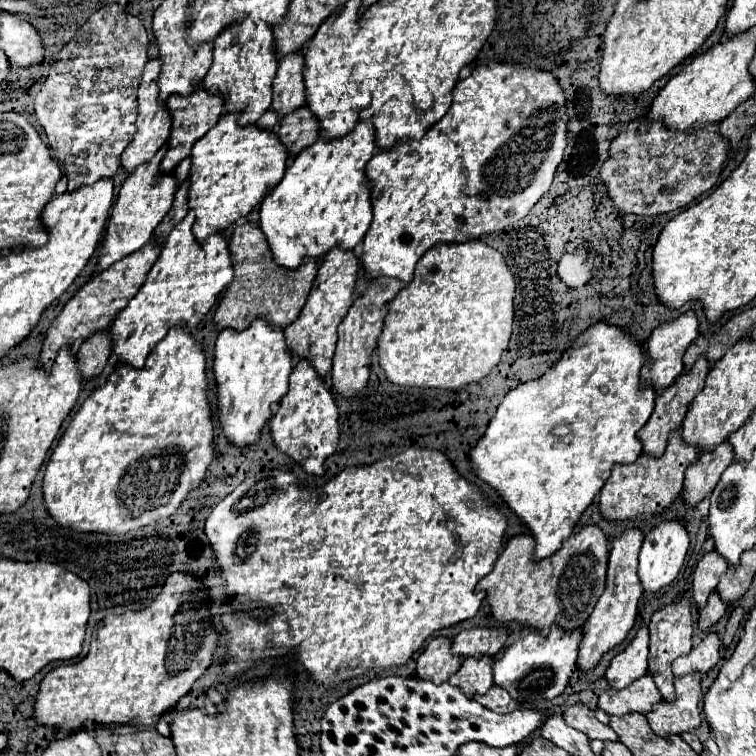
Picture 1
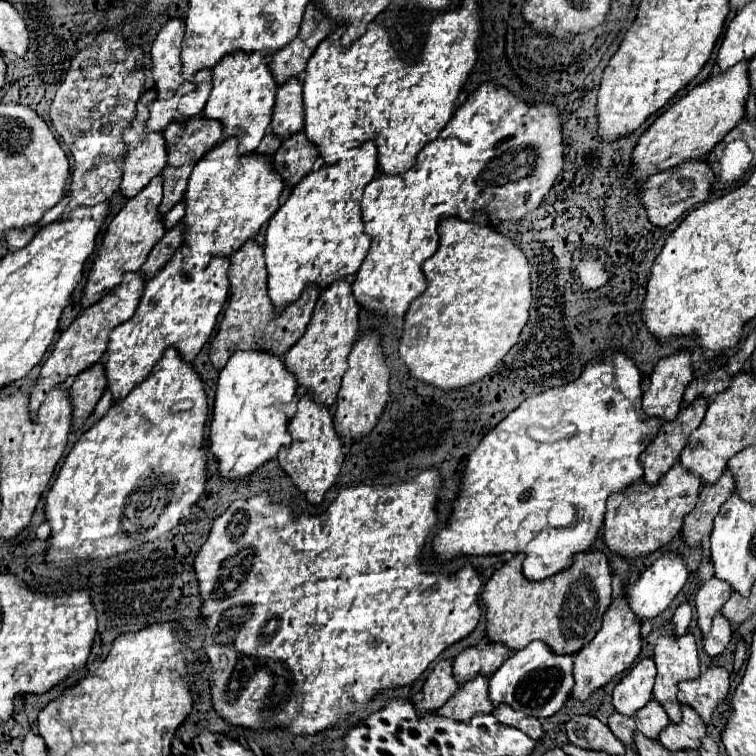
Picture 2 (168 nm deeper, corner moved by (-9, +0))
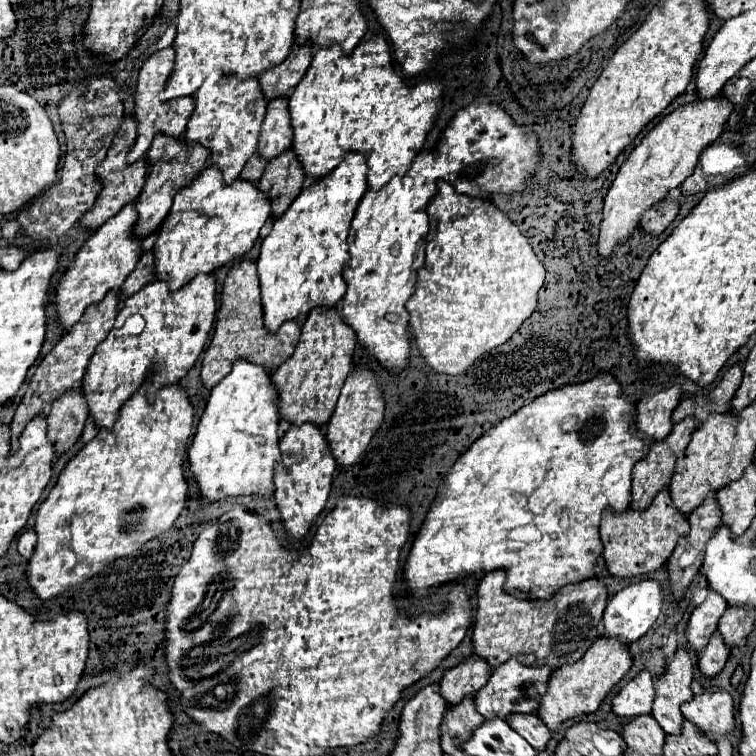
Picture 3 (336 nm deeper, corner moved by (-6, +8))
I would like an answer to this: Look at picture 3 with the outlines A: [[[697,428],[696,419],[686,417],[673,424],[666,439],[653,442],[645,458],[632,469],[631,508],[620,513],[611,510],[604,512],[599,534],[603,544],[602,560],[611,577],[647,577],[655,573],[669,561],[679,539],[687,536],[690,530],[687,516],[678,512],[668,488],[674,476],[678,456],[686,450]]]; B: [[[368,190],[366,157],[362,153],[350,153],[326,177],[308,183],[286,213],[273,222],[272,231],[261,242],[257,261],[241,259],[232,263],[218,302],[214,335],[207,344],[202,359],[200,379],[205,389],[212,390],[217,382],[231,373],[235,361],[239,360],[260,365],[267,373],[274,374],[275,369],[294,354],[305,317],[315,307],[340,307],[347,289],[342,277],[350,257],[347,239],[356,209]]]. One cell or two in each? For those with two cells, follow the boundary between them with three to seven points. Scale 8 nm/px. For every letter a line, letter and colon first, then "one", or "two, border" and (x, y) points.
A: two, border (667, 489), (660, 490), (645, 509), (636, 510), (631, 508)
B: two, border (255, 261), (264, 327), (270, 333), (274, 333), (288, 319), (295, 319), (301, 323)

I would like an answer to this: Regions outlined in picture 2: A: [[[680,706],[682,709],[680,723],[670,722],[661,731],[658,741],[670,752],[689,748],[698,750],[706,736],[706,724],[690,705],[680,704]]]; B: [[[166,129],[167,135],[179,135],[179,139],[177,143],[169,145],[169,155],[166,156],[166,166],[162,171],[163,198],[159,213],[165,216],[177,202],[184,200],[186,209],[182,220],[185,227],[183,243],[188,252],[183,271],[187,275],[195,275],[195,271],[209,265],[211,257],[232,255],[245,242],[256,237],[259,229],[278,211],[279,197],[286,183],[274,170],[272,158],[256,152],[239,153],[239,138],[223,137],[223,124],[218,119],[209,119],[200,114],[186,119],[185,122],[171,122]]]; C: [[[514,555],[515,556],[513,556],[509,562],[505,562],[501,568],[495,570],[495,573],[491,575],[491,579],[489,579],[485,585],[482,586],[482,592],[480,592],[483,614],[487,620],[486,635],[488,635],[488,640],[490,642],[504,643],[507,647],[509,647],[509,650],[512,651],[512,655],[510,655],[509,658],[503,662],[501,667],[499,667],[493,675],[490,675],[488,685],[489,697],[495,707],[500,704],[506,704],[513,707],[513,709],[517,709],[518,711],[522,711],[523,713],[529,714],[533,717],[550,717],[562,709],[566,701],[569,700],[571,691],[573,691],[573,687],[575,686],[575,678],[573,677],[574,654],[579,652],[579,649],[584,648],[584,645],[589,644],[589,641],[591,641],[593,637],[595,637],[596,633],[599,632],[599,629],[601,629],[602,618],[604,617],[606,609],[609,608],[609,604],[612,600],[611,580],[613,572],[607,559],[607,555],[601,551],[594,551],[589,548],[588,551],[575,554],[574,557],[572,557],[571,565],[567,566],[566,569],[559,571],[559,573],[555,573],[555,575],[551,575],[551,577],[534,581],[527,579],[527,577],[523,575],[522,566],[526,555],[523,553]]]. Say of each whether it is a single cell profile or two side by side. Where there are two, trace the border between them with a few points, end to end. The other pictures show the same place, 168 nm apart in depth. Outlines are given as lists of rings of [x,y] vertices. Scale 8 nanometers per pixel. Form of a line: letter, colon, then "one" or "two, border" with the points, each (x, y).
A: one
B: two, border (223, 137), (192, 167), (192, 171), (188, 176), (184, 199)
C: two, border (512, 652), (522, 648), (531, 640), (539, 639), (557, 653), (568, 652), (573, 654)

